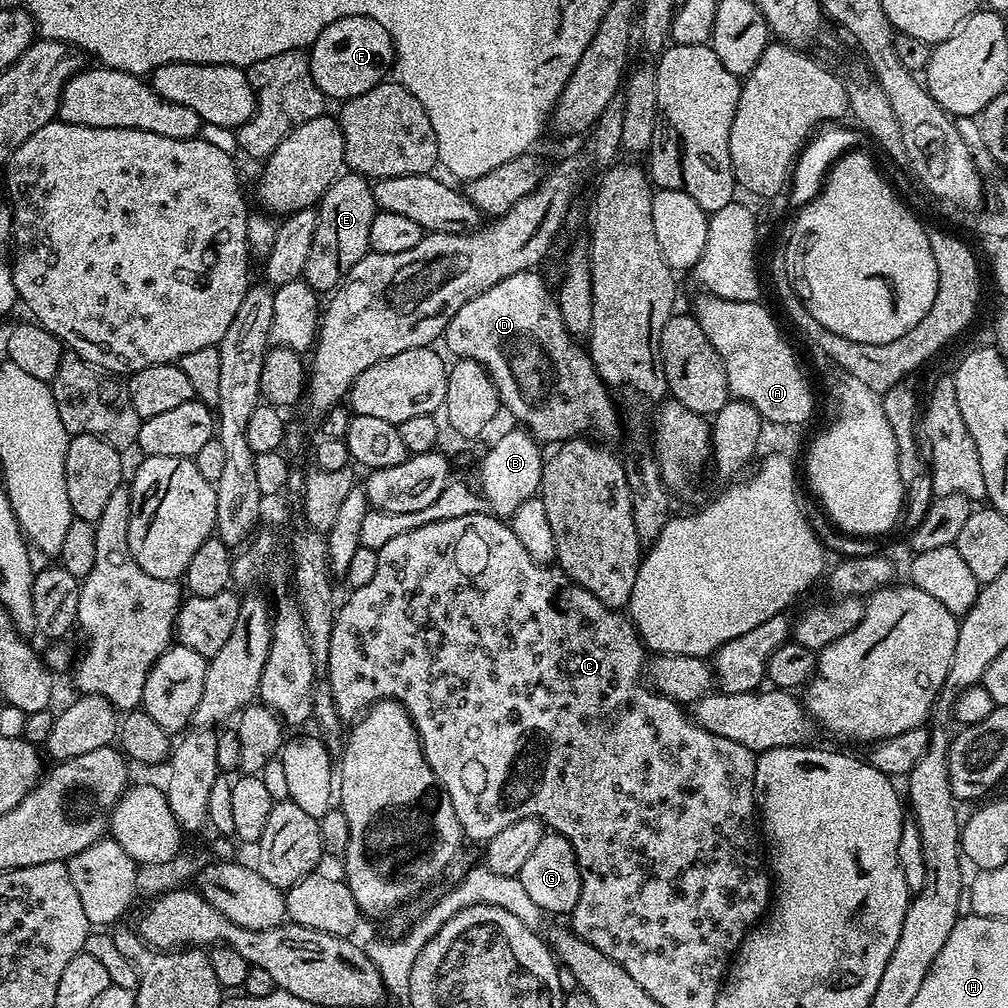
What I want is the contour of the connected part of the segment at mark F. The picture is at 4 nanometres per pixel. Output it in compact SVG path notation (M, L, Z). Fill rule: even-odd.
M340 16L338 22L330 22L318 34L308 52L310 74L329 101L343 102L358 94L366 94L374 86L385 83L384 76L393 71L396 47L390 34L369 16Z

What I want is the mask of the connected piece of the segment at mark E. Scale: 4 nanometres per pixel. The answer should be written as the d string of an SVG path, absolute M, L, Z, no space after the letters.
M348 170L329 186L318 205L318 226L304 266L302 280L309 287L320 294L331 293L340 287L346 273L370 251L370 222L374 222L377 211L369 177Z

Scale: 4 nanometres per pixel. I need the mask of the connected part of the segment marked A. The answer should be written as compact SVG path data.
M716 294L701 295L696 304L694 315L711 345L718 351L726 367L729 393L739 400L754 406L763 421L784 426L794 426L806 421L814 410L814 394L799 360L784 338L771 312L758 300L730 300Z

